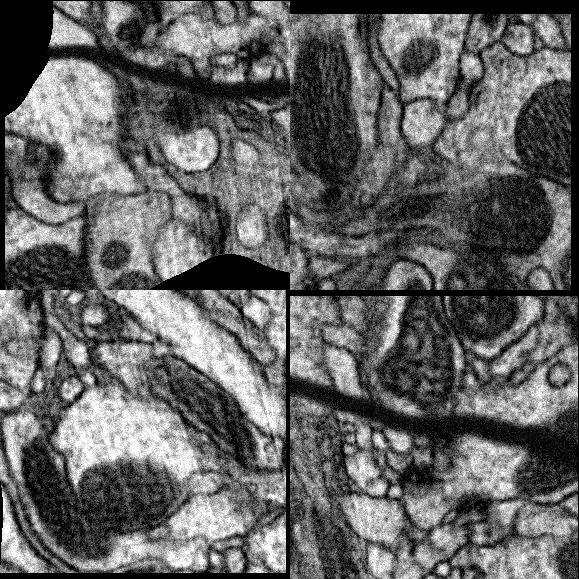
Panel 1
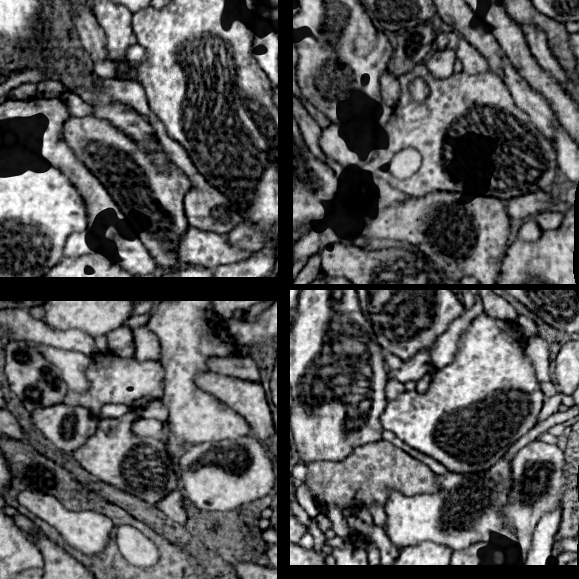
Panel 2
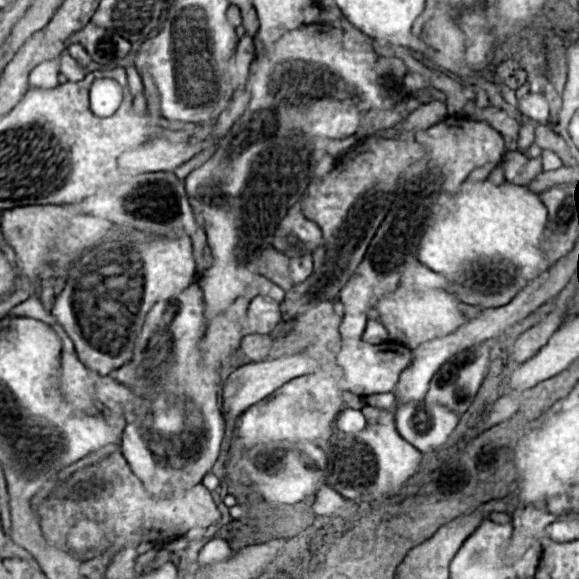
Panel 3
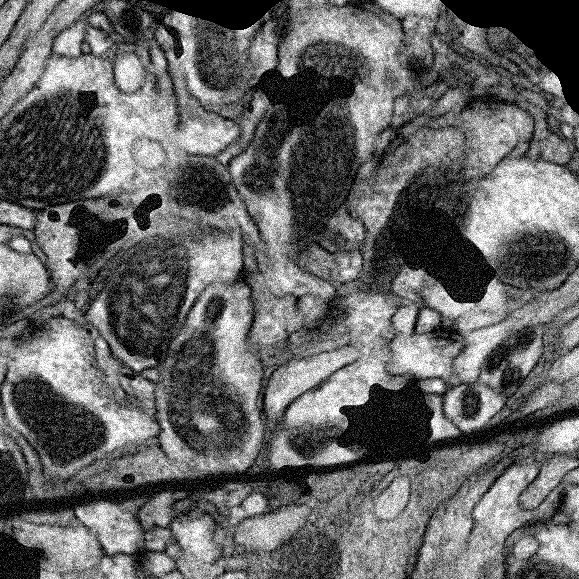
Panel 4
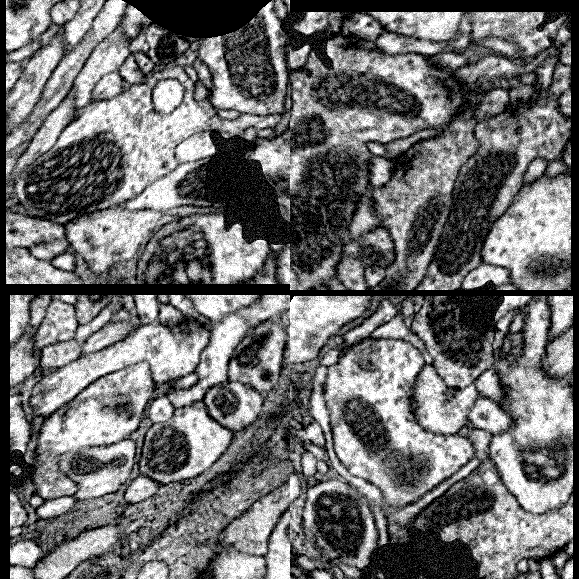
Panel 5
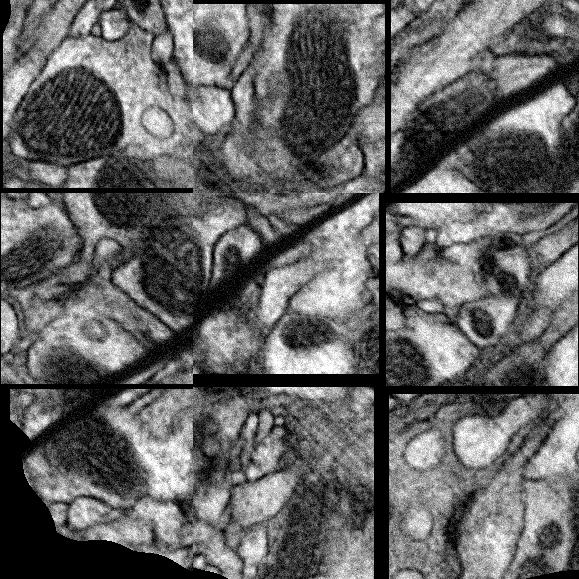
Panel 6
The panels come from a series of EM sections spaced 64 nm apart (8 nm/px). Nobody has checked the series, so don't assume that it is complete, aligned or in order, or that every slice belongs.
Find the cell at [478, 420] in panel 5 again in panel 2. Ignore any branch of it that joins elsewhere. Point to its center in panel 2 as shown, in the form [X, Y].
[412, 370]

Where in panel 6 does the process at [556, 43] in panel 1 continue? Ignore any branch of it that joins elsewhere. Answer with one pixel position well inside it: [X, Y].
[89, 17]

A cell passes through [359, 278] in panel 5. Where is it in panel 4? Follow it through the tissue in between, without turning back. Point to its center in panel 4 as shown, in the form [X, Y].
[317, 260]

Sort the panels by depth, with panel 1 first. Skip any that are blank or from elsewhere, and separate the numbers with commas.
1, 6, 2, 4, 3, 5

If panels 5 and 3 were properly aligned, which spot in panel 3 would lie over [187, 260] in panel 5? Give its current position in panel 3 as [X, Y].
[121, 276]

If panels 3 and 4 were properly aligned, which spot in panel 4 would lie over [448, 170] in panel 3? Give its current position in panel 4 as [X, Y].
[484, 154]

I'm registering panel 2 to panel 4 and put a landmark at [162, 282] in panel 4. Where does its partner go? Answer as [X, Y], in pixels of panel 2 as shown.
[392, 279]

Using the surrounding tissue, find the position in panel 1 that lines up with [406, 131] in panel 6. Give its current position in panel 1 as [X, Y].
[247, 425]

